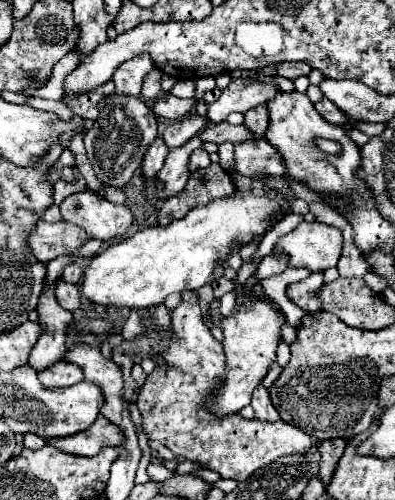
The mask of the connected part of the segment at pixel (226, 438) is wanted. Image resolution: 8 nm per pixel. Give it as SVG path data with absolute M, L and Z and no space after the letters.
M181 292L181 304L171 312L171 318L179 342L171 344L169 350L163 352L169 368L149 374L137 398L137 408L143 416L143 428L149 440L157 440L177 456L185 456L209 470L219 472L221 478L239 482L247 480L255 470L267 466L279 456L301 452L311 446L311 436L283 420L271 424L261 420L245 420L239 414L225 418L215 418L209 414L205 410L205 398L209 398L225 376L223 346L213 338L211 330L203 322L197 292Z

